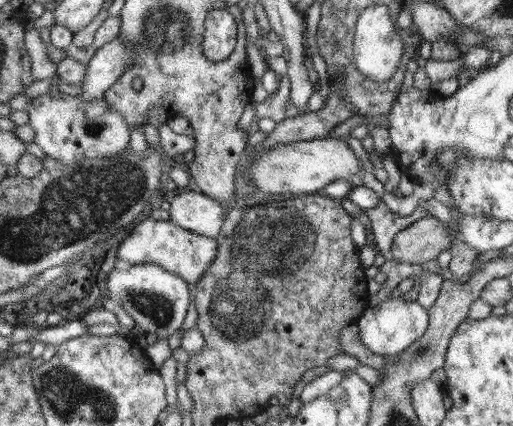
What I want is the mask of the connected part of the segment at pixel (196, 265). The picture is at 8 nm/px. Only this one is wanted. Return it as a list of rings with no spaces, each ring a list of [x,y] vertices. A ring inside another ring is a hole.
[[[145,214],[136,222],[133,232],[125,236],[117,248],[117,258],[137,264],[156,264],[167,272],[179,275],[185,282],[195,284],[217,258],[219,243],[215,237],[203,236],[177,226],[171,220],[151,220]]]

